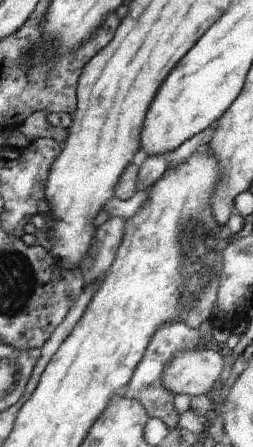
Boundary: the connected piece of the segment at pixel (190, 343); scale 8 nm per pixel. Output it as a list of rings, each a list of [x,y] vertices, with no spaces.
[[[166,322],[163,324],[159,329],[156,329],[144,358],[134,371],[132,380],[128,383],[123,395],[142,405],[148,418],[158,417],[166,423],[169,430],[177,430],[180,416],[174,407],[176,395],[163,385],[164,369],[177,354],[197,349],[201,347],[200,343],[201,334],[197,328],[190,328],[183,322]]]

